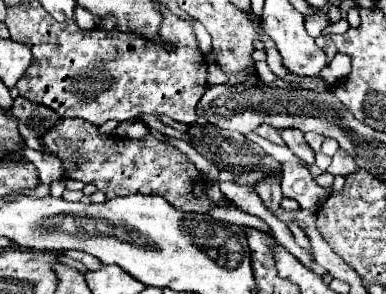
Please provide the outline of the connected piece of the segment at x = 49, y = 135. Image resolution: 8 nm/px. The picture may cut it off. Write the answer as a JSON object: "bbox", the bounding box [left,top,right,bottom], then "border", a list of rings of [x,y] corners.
{"bbox":[42,118,230,214],"border":[[[64,118],[56,128],[50,128],[42,136],[42,148],[60,158],[64,166],[64,178],[74,178],[84,184],[94,184],[106,198],[118,198],[128,194],[156,194],[166,198],[174,208],[182,212],[208,214],[214,206],[230,206],[228,200],[210,200],[202,174],[194,168],[190,158],[176,146],[154,138],[120,138],[100,134],[96,126],[80,118]]]}

